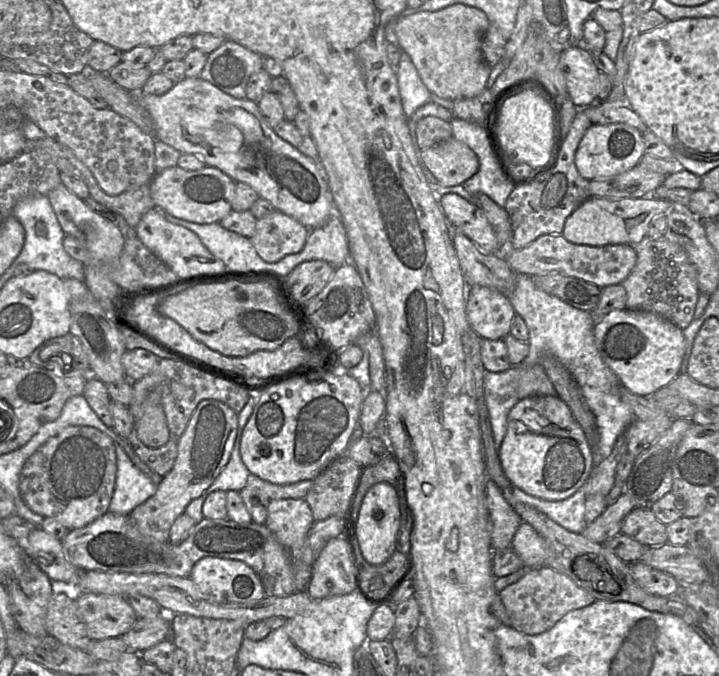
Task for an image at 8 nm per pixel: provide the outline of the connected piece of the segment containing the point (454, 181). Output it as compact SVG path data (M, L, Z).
M453 137L420 150L420 157L438 184L444 187L463 184L479 168L476 154Z

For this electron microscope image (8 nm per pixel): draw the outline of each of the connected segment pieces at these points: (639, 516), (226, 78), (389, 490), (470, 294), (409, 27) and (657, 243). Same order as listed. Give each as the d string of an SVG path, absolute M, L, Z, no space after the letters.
M634 508L624 520L622 533L650 548L668 543L666 525L647 508Z
M224 40L216 50L207 55L205 66L198 77L234 98L245 99L247 82L255 72L263 69L263 58L265 57L236 42Z
M381 478L363 491L356 525L356 536L364 559L372 565L386 562L396 550L396 536L400 526L399 498L396 489Z
M480 285L467 290L465 309L470 327L482 339L490 340L503 340L516 314L506 293Z
M453 4L438 11L402 17L395 26L395 34L427 89L440 98L453 101L474 97L486 88L491 67L483 59L481 44L489 25L482 10Z
M645 236L634 246L637 261L629 276L622 282L627 292L626 308L658 314L681 329L694 319L699 295L698 273L682 246L663 236L653 240Z

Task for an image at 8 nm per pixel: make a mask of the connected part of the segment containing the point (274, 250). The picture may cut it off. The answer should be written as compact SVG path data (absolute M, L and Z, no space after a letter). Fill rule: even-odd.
M275 210L256 221L256 229L250 241L262 260L275 263L301 251L309 232L310 229L294 218Z

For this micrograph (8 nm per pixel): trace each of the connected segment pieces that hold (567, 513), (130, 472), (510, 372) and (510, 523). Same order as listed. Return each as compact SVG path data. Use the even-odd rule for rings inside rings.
M586 482L573 495L559 501L545 500L538 497L536 499L524 495L514 485L512 493L515 503L525 503L534 507L570 532L582 534L588 525L585 518Z
M115 444L116 478L108 511L129 515L138 505L154 494L154 482L139 470L119 444Z
M511 367L503 372L485 369L484 393L495 447L498 450L507 432L507 419L510 410L519 401L516 392L516 371Z
M492 479L486 482L486 498L492 523L492 548L494 551L509 548L523 520Z

